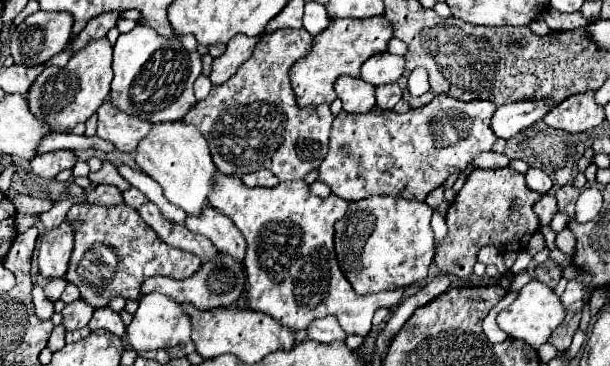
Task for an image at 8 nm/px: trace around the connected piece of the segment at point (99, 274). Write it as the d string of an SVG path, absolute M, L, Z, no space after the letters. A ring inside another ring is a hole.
M73 204L67 212L67 222L73 226L75 246L65 280L75 284L81 292L81 300L95 310L105 308L115 296L139 300L141 284L149 276L189 278L199 268L199 258L195 254L167 246L127 204Z

